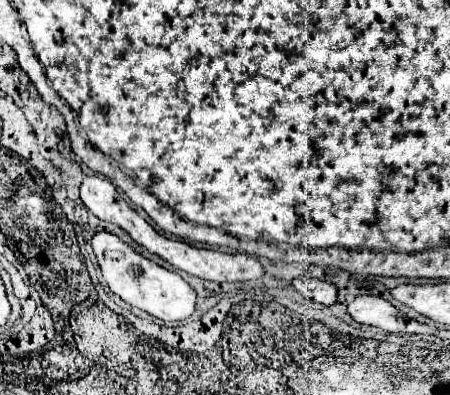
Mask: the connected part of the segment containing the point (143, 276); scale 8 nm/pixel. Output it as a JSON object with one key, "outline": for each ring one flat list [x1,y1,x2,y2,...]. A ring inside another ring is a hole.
{"outline":[[100,231,92,237,92,249,110,291,118,295,124,303,146,311,162,321,182,321,194,313,196,293,178,273,172,273,158,263,144,259,116,235,106,231]]}

